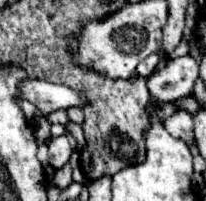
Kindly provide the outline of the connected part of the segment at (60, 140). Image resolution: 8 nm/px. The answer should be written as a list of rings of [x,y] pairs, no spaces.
[[[60,135],[60,137],[52,137],[50,143],[48,143],[48,155],[50,155],[50,165],[54,169],[60,169],[68,163],[70,155],[72,155],[72,147],[68,143],[68,137],[66,135]]]

